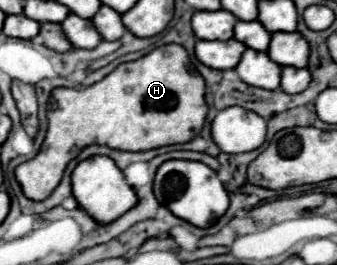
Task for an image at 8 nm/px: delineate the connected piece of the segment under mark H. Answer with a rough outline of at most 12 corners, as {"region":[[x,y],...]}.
{"region":[[162,45],[84,89],[58,87],[16,167],[58,187],[74,145],[150,151],[200,133],[204,79]]}

